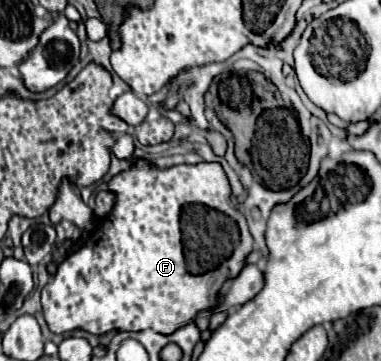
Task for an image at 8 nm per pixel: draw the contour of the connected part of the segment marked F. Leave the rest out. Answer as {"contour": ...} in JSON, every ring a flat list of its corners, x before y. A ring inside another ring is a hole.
{"contour":[[139,158,129,170,113,176,107,190,115,194,113,210,99,222,101,228,97,224,87,242,59,264,55,276,41,292,49,330,63,334,81,328,101,336,111,330,129,332,151,328,161,334,171,334,195,320,197,312,215,306,221,284,241,272,245,266,243,256,253,246,246,218,239,212,237,198,231,194,223,166,219,162,199,162,157,168,149,160]]}

